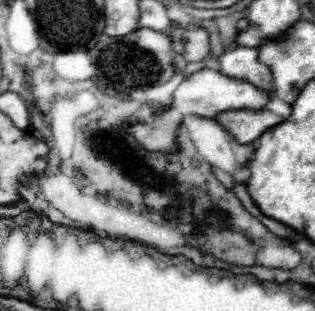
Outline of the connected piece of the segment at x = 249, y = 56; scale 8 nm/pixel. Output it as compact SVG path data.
M228 47L220 57L220 73L248 81L260 89L270 91L272 89L272 73L270 69L258 61L258 49L254 47Z

